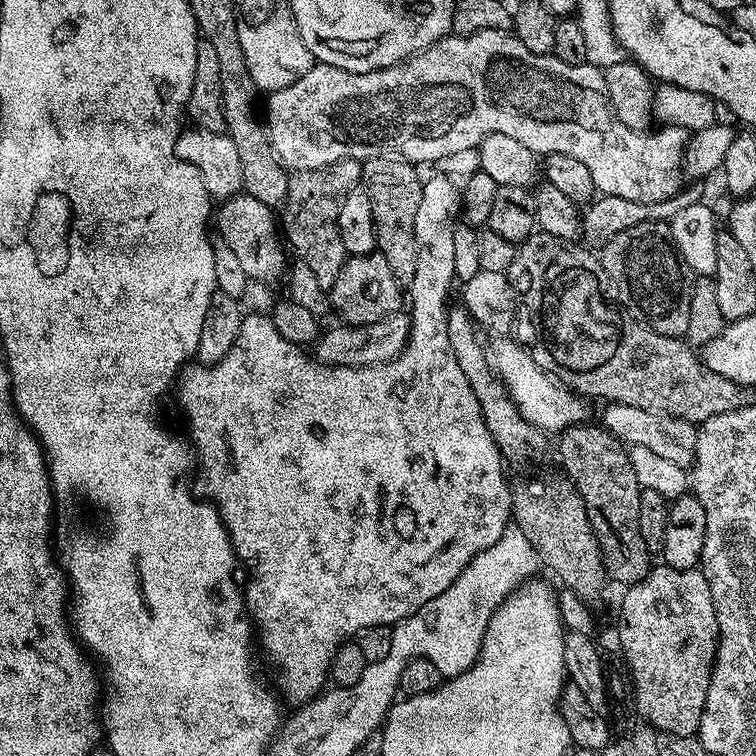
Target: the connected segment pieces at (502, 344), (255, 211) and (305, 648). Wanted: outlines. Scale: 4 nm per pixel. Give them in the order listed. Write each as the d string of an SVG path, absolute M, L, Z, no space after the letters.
M500 338L496 345L491 345L492 366L497 376L508 391L509 398L516 403L516 408L536 428L546 434L559 434L565 428L583 424L589 419L585 397L575 393L571 388L560 383L555 376L544 372L538 362L534 362L531 351L515 339Z
M241 191L239 196L232 196L230 199L223 201L214 212L215 231L230 246L230 250L234 250L234 255L242 265L242 270L246 270L248 279L252 282L256 282L256 280L276 280L280 275L281 279L286 272L286 264L284 268L284 248L286 252L286 244L282 239L281 229L280 232L276 229L276 216L272 212L275 212L273 205L254 198L246 191Z
M410 308L410 324L424 324L424 340L416 340L416 348L405 344L395 360L357 368L346 364L322 364L309 353L308 357L301 345L282 338L274 328L271 315L264 314L257 320L248 314L226 358L211 366L189 363L178 377L180 408L188 419L187 435L198 461L198 472L200 468L203 495L220 511L237 557L244 559L245 556L256 567L256 580L246 584L246 607L258 629L259 647L260 644L264 647L269 662L276 667L275 687L292 706L307 704L320 695L329 679L334 654L343 644L372 627L395 626L426 606L426 602L438 598L479 552L498 542L512 520L513 489L510 484L508 488L508 480L504 477L505 457L486 426L484 412L474 390L470 390L466 374L462 374L462 366L452 358L450 338L440 340L440 332L432 332L432 324L440 324L440 308Z

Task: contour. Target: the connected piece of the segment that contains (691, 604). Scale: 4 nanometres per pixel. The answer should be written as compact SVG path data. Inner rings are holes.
M667 566L653 567L651 572L646 574L636 584L629 584L623 589L624 597L620 600L620 648L624 651L624 660L628 663L628 668L632 671L632 688L636 691L635 711L657 733L670 736L696 736L700 730L700 719L706 706L706 696L712 677L712 665L716 658L716 641L718 633L716 631L716 611L714 610L714 598L710 594L710 582L704 577L703 571L699 567L690 570L674 570Z

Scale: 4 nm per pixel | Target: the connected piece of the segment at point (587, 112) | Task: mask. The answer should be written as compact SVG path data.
M482 28L469 36L449 34L382 70L351 72L316 62L298 82L271 93L267 100L266 131L272 153L292 172L314 170L339 160L363 162L379 156L394 156L420 166L423 160L459 157L490 134L506 134L531 152L557 152L578 158L590 170L597 193L653 206L681 191L682 161L690 135L689 129L673 124L646 132L630 130L608 101L601 69L587 62L571 64L551 54L534 54L511 31L502 28Z

